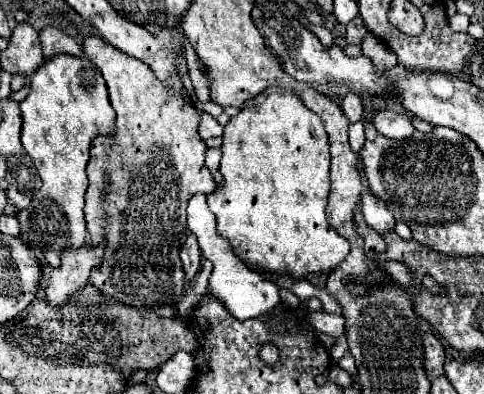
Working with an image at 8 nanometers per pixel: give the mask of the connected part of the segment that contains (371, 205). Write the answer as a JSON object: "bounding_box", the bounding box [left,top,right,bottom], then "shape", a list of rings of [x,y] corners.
{"bounding_box":[362,178,394,234],"shape":[[[362,178],[364,182],[364,194],[362,194],[362,214],[364,214],[364,220],[378,232],[378,234],[384,234],[384,232],[392,232],[394,230],[394,216],[388,212],[386,204],[380,202],[380,198],[376,198],[376,194],[370,192],[370,186],[366,182],[366,178]]]}

